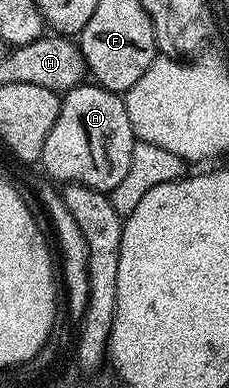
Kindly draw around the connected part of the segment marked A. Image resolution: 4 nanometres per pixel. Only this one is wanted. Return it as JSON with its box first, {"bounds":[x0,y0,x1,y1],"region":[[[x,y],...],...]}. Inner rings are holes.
{"bounds":[39,82,134,194],"region":[[[82,82],[61,96],[59,116],[55,118],[51,132],[47,134],[47,142],[43,142],[43,154],[39,164],[40,167],[45,167],[50,181],[82,184],[96,192],[110,194],[115,190],[115,186],[122,182],[127,175],[127,170],[130,169],[134,141],[131,118],[127,118],[127,106],[124,99],[118,93],[99,87],[96,82]]]}

